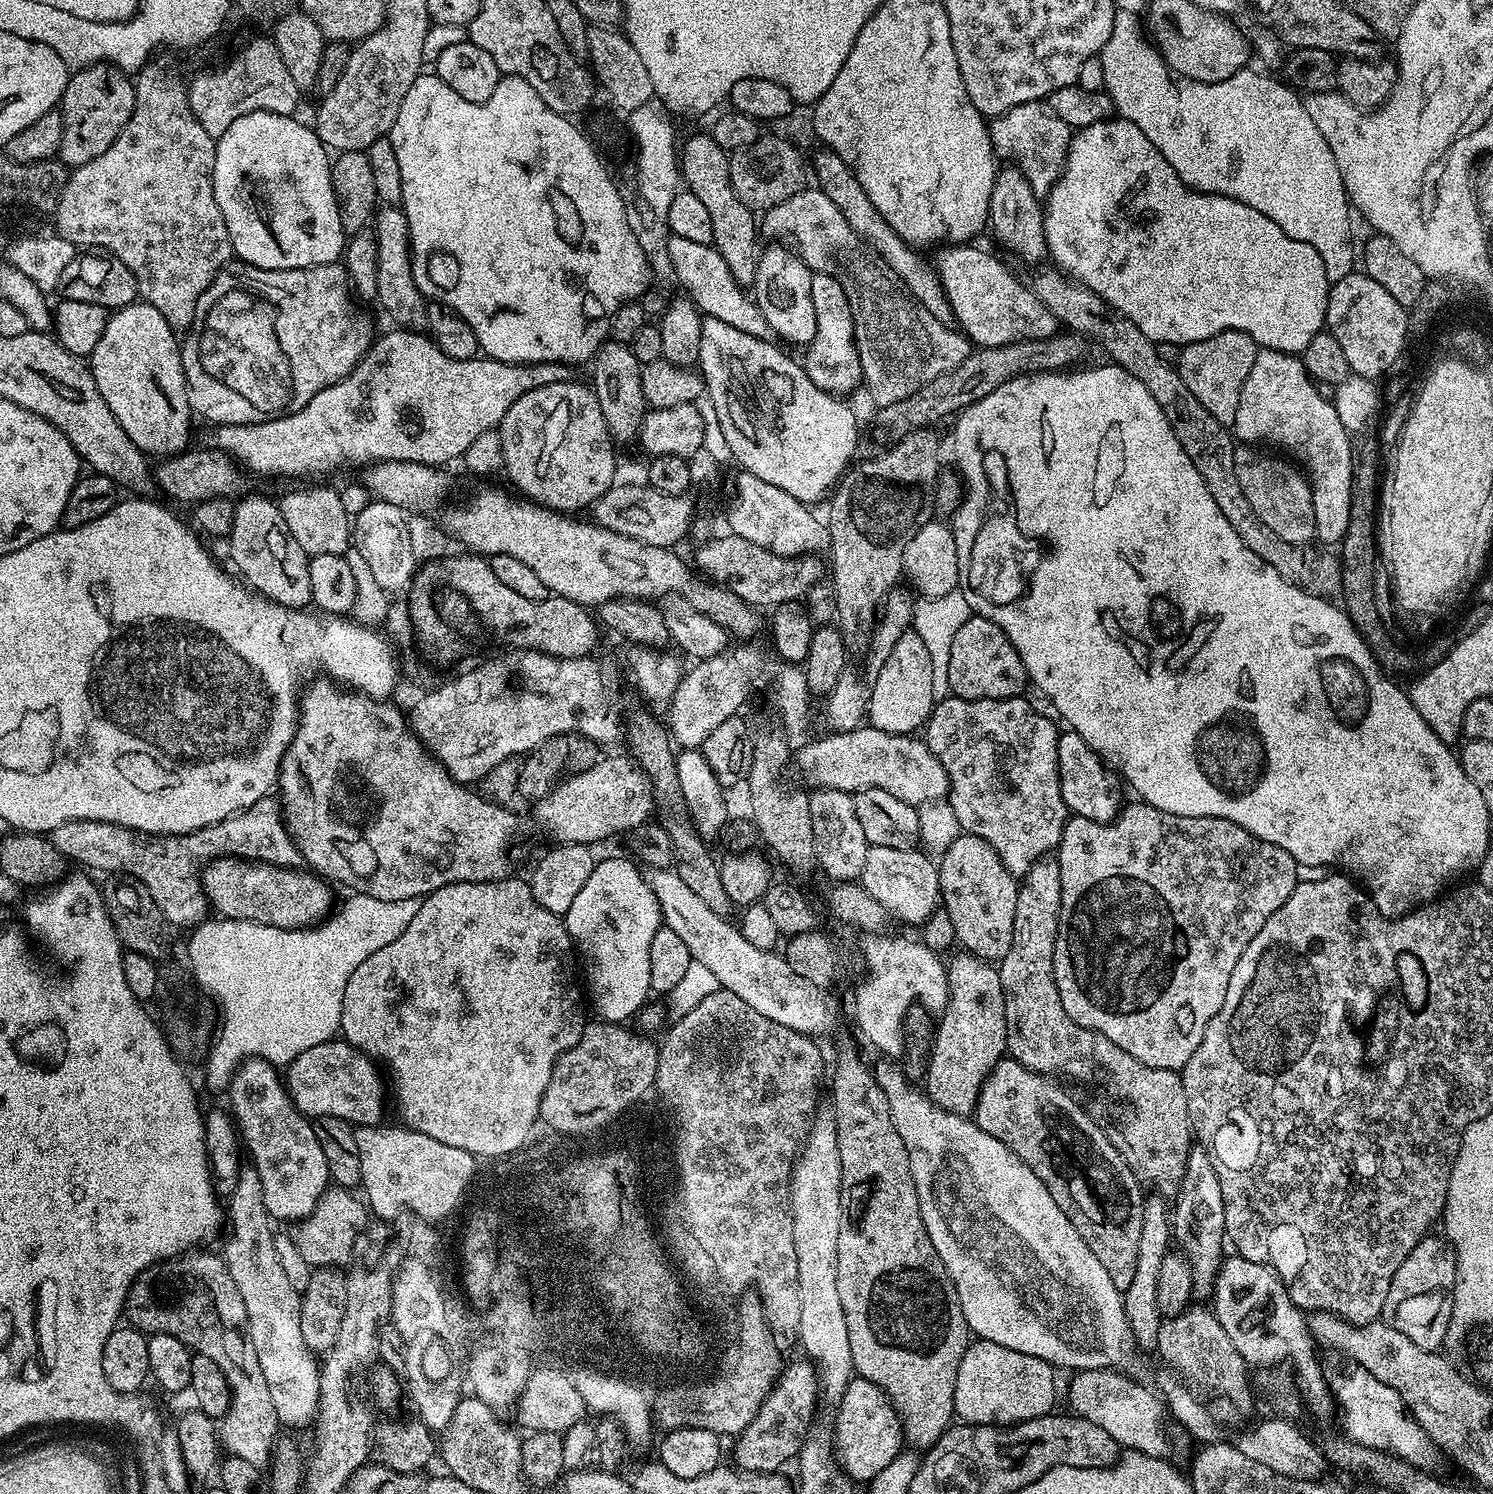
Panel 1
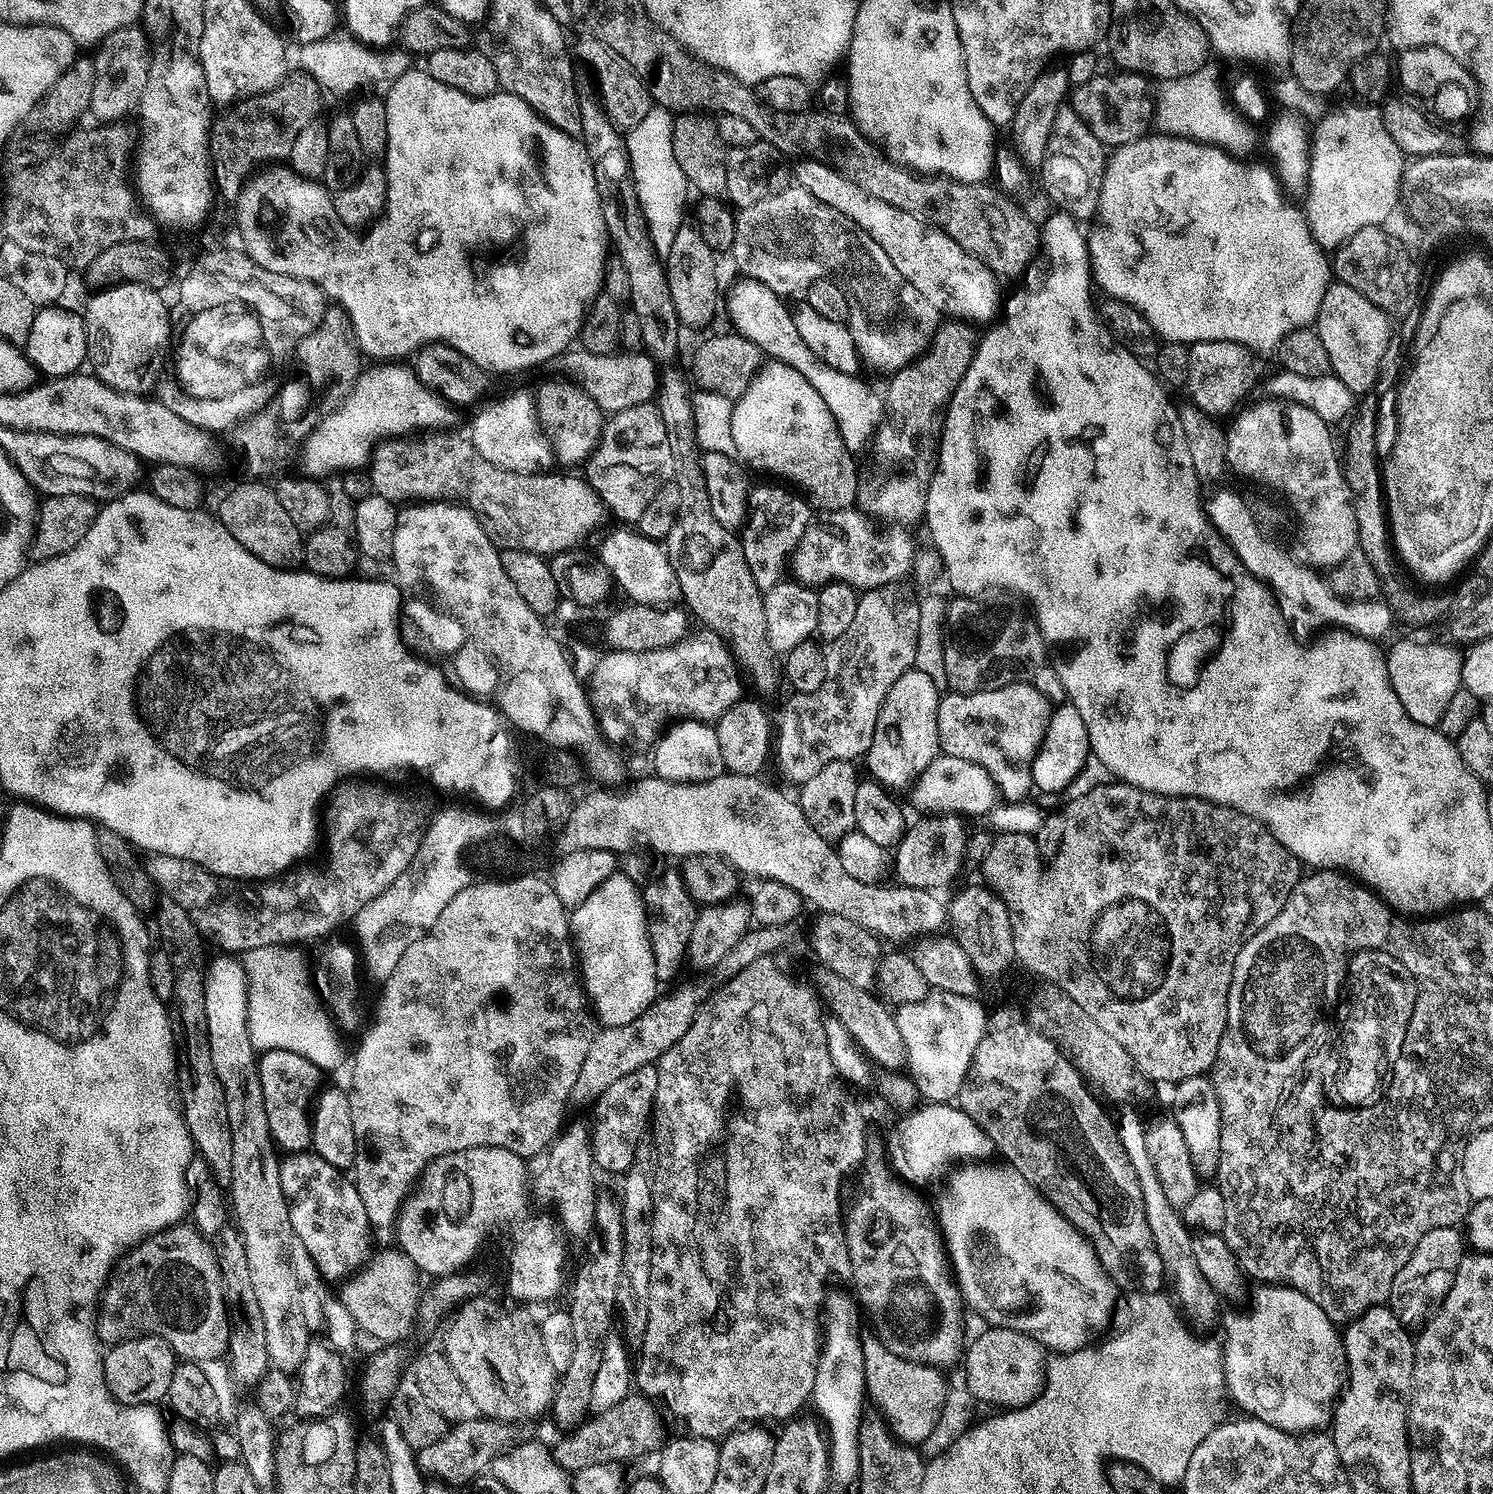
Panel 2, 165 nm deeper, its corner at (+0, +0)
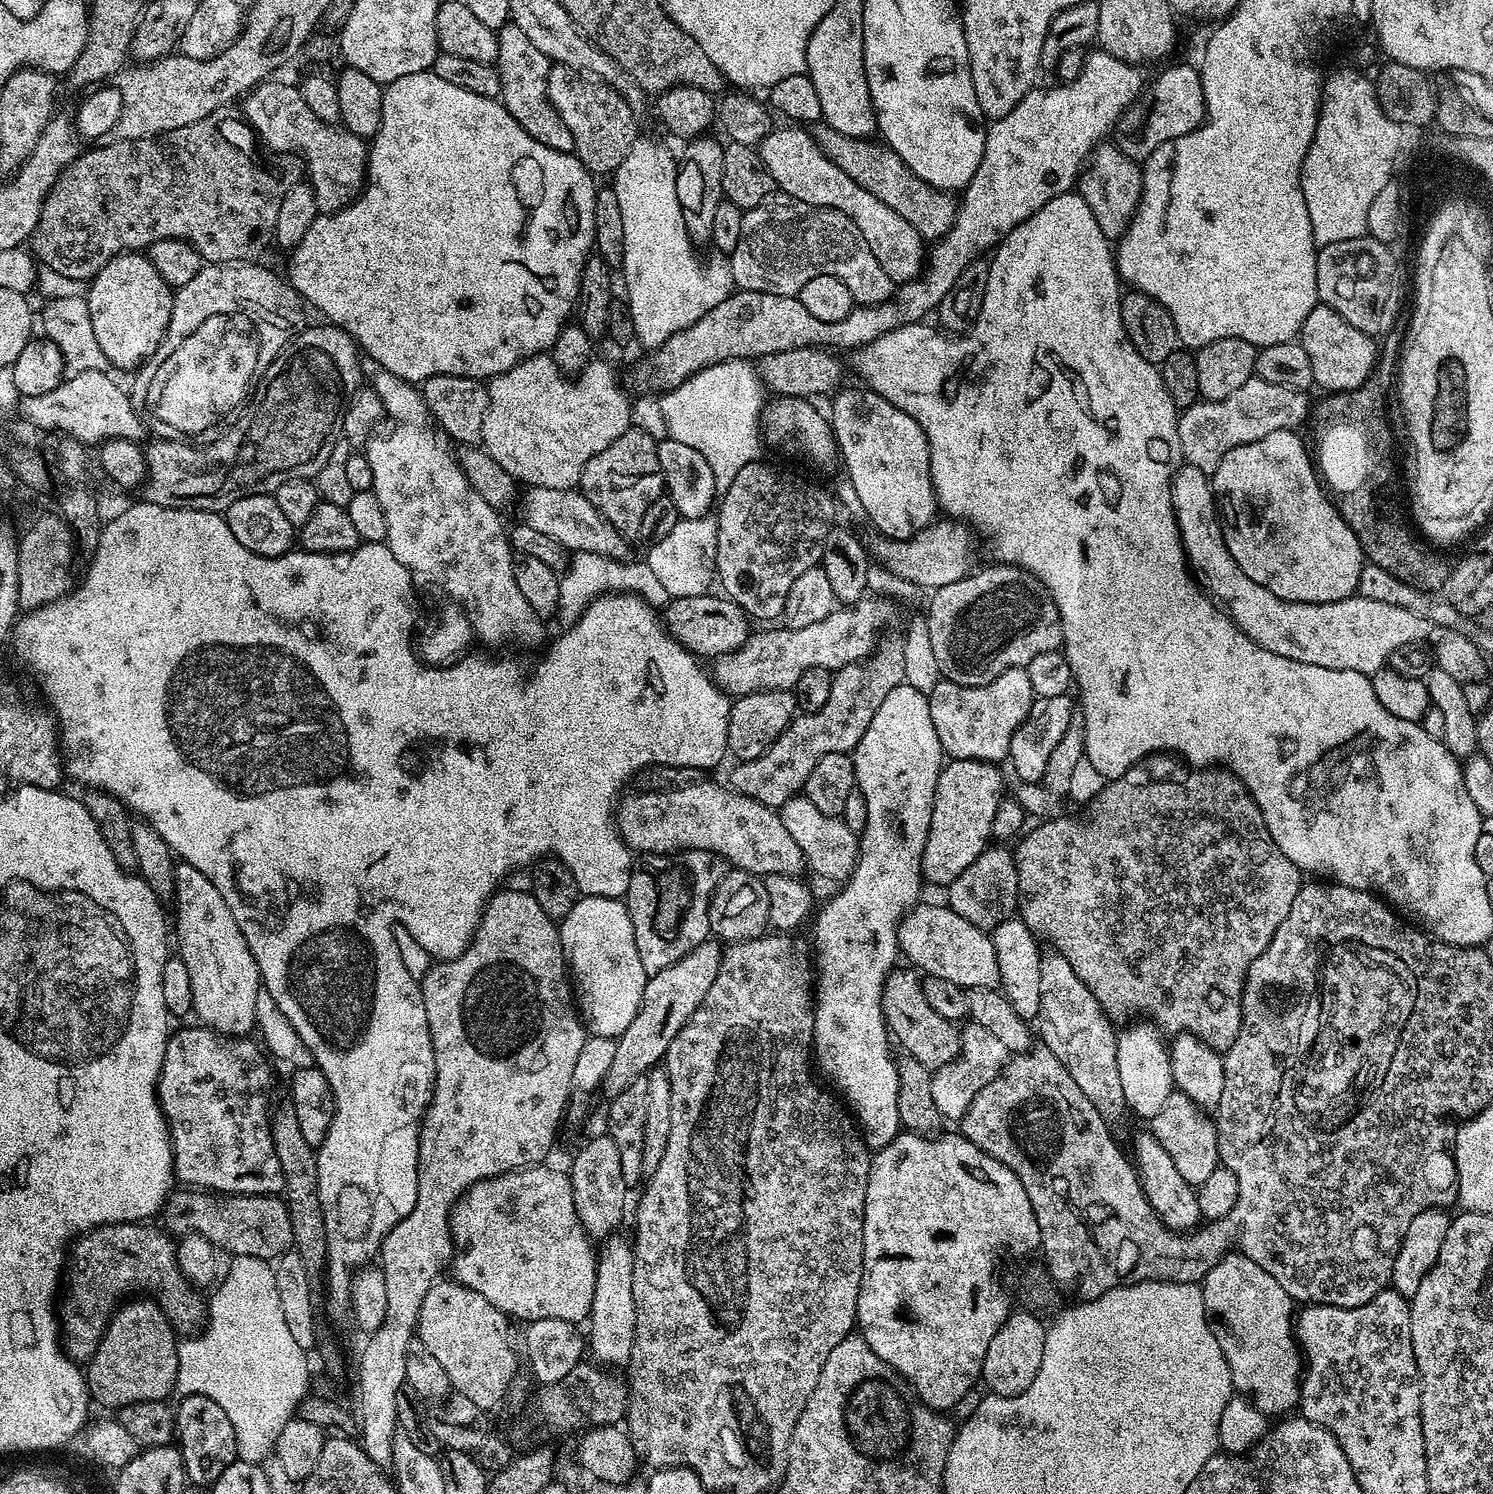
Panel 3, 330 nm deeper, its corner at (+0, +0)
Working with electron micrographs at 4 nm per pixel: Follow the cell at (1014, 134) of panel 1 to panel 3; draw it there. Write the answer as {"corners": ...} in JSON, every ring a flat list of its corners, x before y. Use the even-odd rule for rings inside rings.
{"corners":[[1101,142,1096,145,1088,163,1084,165,1078,181,1078,195,1090,206,1090,214,1098,221,1102,234,1110,242,1119,241,1123,236,1136,208,1140,204,1140,195,1144,185,1144,174,1141,165,1131,160,1112,142]]}

